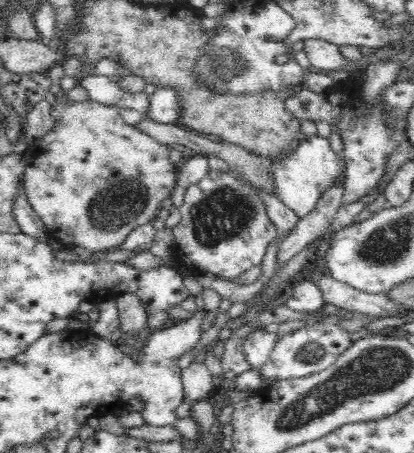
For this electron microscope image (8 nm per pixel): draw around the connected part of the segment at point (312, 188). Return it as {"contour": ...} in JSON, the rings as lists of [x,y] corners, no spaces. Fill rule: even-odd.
{"contour":[[[315,134],[304,138],[296,150],[284,156],[284,160],[272,161],[270,171],[274,175],[274,195],[302,219],[316,209],[318,200],[328,188],[345,178],[346,161],[332,151],[328,139]]]}

